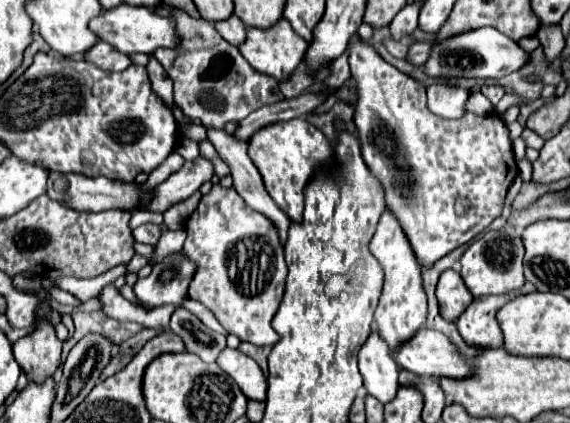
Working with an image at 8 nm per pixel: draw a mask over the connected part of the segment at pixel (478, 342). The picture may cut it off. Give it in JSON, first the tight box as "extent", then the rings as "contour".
{"extent":[456,291,520,349],"contour":[[[512,291],[506,295],[488,295],[474,299],[456,321],[462,339],[472,347],[482,347],[482,349],[502,347],[504,335],[496,321],[496,313],[502,305],[506,305],[518,295],[520,295],[518,291]]]}

